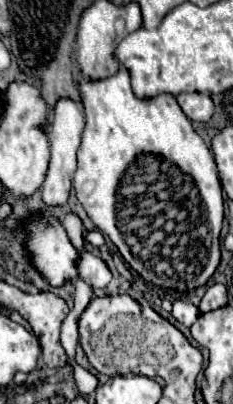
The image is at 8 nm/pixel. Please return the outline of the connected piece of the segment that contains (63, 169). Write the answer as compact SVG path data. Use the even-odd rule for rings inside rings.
M61 96L53 108L51 114L53 122L51 122L51 132L49 132L49 142L51 142L51 160L49 160L49 170L47 170L47 178L41 186L43 190L43 202L45 206L61 206L67 202L69 198L69 190L71 190L71 176L75 174L77 168L77 150L81 144L81 134L85 128L85 118L81 112L81 106L67 98Z

